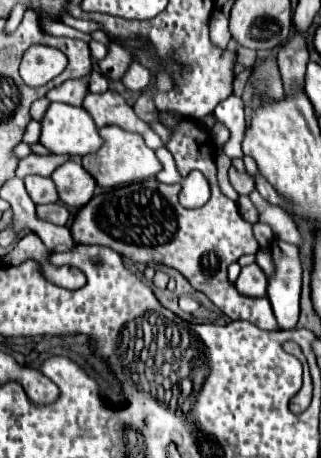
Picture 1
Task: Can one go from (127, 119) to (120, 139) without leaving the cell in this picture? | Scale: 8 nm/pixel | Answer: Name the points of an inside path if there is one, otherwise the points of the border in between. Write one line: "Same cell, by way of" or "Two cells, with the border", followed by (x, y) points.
Two cells, with the border (98, 129), (108, 125), (115, 125), (129, 132), (136, 132), (143, 137), (145, 144), (155, 151)

